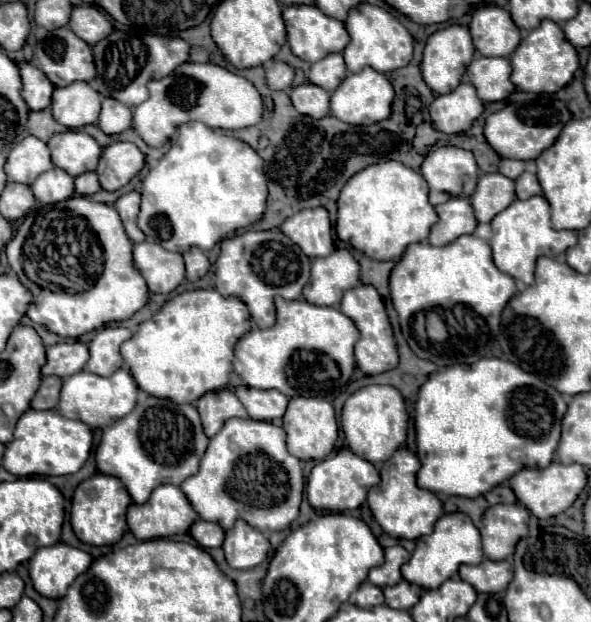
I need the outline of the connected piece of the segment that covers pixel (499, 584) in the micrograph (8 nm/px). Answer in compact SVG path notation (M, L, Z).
M483 559L479 565L461 565L459 577L479 593L499 593L505 591L513 579L513 565L509 561Z

